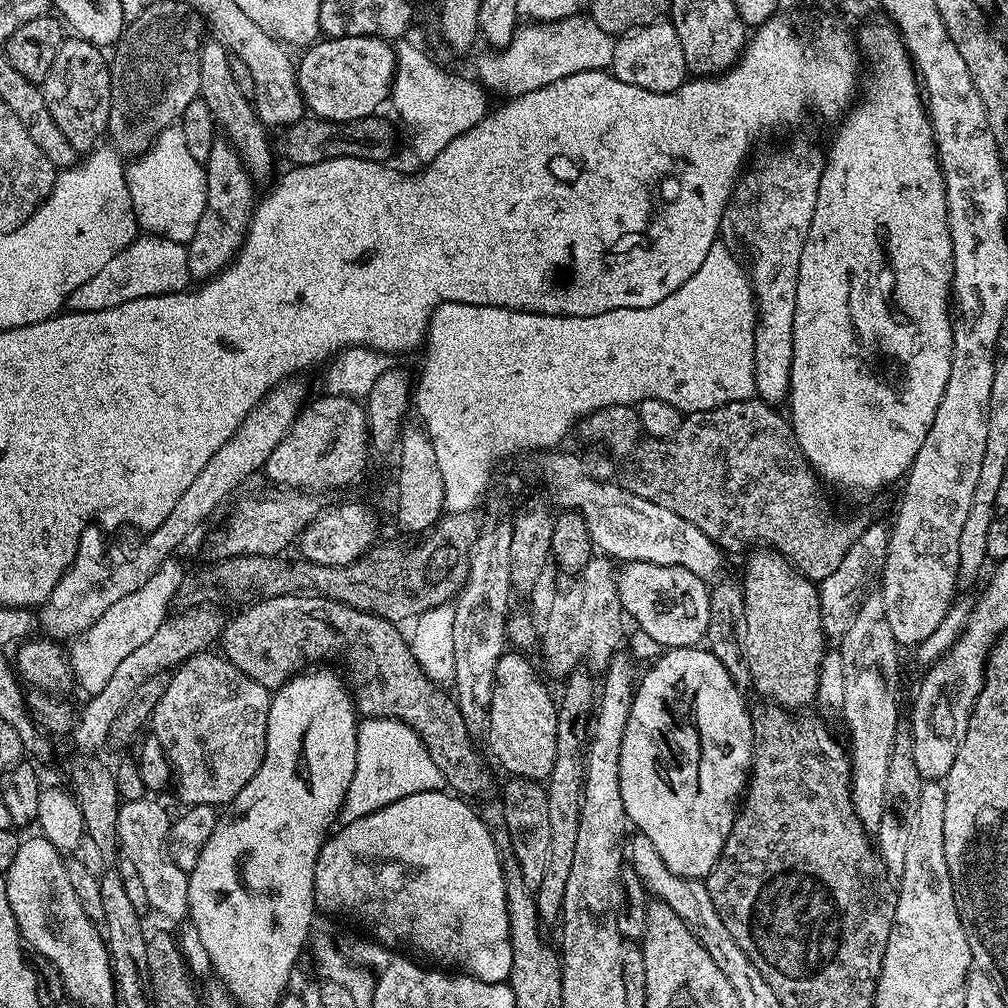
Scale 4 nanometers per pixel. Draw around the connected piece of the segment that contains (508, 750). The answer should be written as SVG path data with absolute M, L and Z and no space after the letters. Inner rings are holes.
M508 650L498 658L488 711L488 748L493 758L509 772L509 777L544 782L550 770L554 770L558 746L558 704L535 670L518 655L517 651Z

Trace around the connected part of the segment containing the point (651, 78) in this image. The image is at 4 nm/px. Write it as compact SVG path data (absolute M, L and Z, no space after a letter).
M661 18L655 24L647 24L621 35L613 46L612 75L630 86L642 86L651 92L673 92L689 79L688 59L678 42L678 34L667 19Z

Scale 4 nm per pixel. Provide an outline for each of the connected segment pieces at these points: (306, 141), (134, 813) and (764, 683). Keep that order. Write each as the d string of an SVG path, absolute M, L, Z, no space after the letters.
M379 115L367 116L349 124L336 124L332 120L319 118L301 118L287 125L280 137L275 137L274 148L289 161L292 166L317 164L330 158L353 156L363 160L387 161L392 152L392 128Z
M145 798L138 801L123 801L116 809L118 814L117 838L127 863L142 878L146 890L148 908L161 912L168 920L185 919L188 916L188 873L183 872L168 853L168 830L170 815L159 804L159 799Z
M771 550L751 553L744 568L744 618L742 643L748 673L752 675L751 687L765 701L779 704L782 708L797 710L811 705L818 690L818 674L826 651L826 633L821 627L820 594L817 585L807 580L803 572L797 572L787 558Z

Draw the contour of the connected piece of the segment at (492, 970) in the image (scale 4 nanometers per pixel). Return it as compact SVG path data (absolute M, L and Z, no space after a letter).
M448 790L415 792L406 798L398 798L398 802L390 802L390 806L382 806L382 810L374 810L374 814L366 814L366 818L358 818L354 822L343 825L339 829L341 832L333 831L324 841L322 850L318 854L318 862L314 866L314 898L317 909L321 913L329 912L332 916L345 916L346 919L361 924L376 939L377 945L389 950L395 950L400 954L411 954L416 958L425 956L428 959L425 961L435 962L448 970L459 970L482 982L505 983L512 969L512 943L502 853L496 846L493 829L484 823L481 813L477 809L475 812L468 804L471 803L467 799Z

